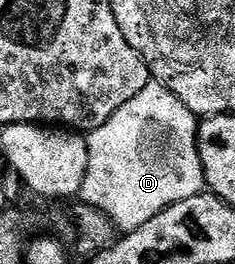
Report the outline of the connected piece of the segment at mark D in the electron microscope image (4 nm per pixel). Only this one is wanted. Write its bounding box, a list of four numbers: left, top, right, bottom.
[79,81,205,233]

